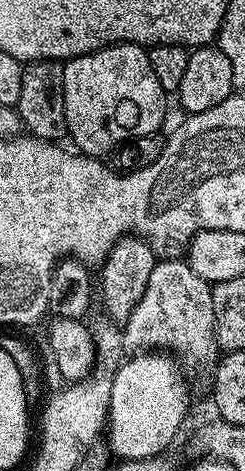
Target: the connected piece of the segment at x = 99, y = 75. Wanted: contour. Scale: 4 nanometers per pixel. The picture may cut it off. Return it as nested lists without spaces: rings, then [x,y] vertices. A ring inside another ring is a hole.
[[[114,42],[97,52],[71,57],[64,64],[64,105],[68,136],[85,156],[104,158],[108,151],[108,155],[113,151],[114,146],[136,140],[140,136],[159,133],[159,128],[164,124],[164,100],[166,94],[162,86],[158,86],[154,70],[150,70],[148,48],[139,43]]]

